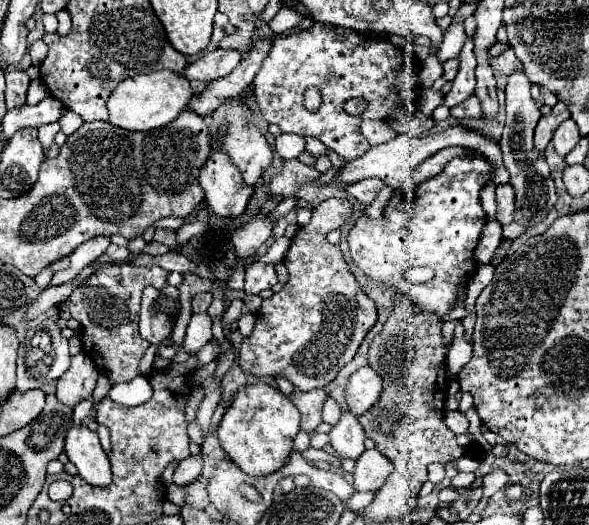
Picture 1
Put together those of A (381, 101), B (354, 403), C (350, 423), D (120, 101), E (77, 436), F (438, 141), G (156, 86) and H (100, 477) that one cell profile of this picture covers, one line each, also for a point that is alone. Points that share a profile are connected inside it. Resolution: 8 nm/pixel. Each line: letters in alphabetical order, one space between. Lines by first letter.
A
B
C
D G
E H
F

